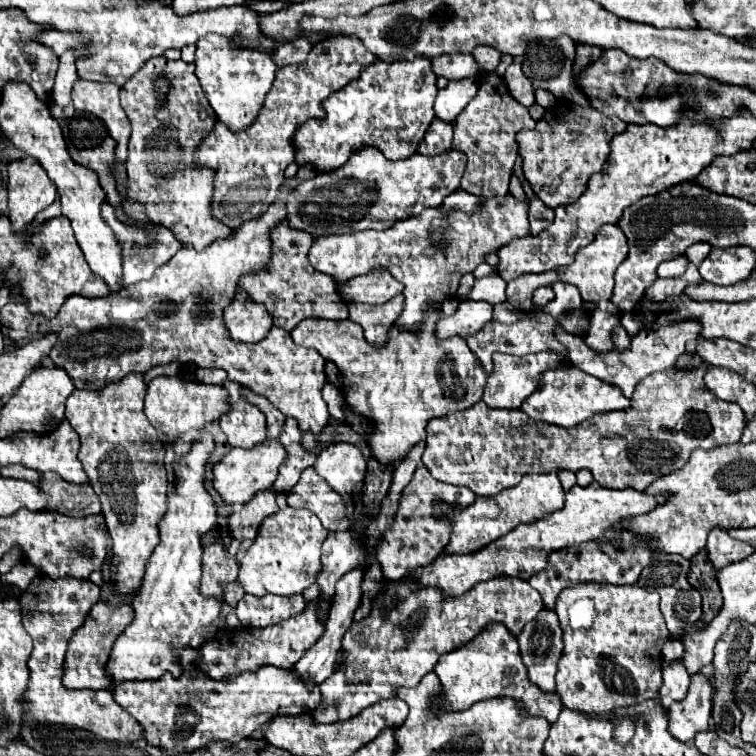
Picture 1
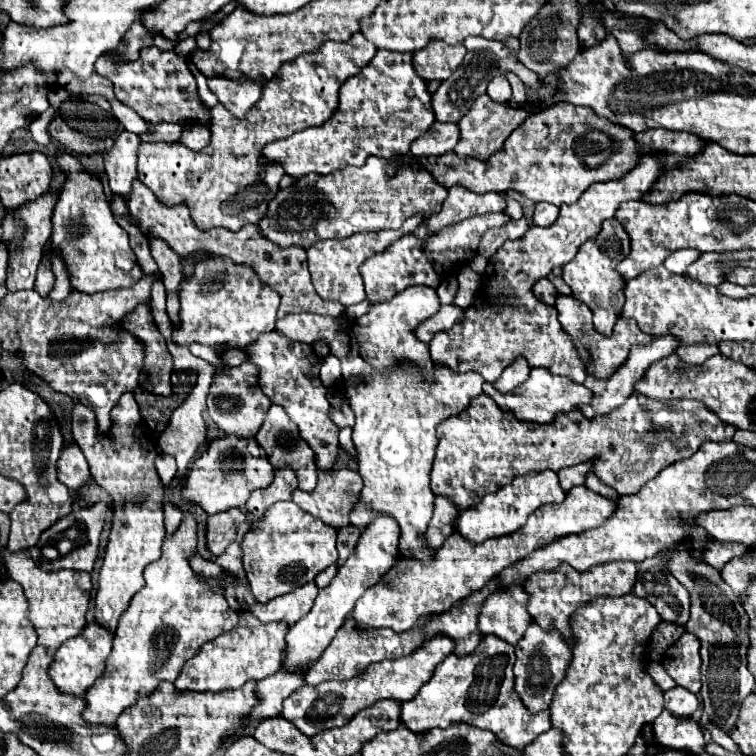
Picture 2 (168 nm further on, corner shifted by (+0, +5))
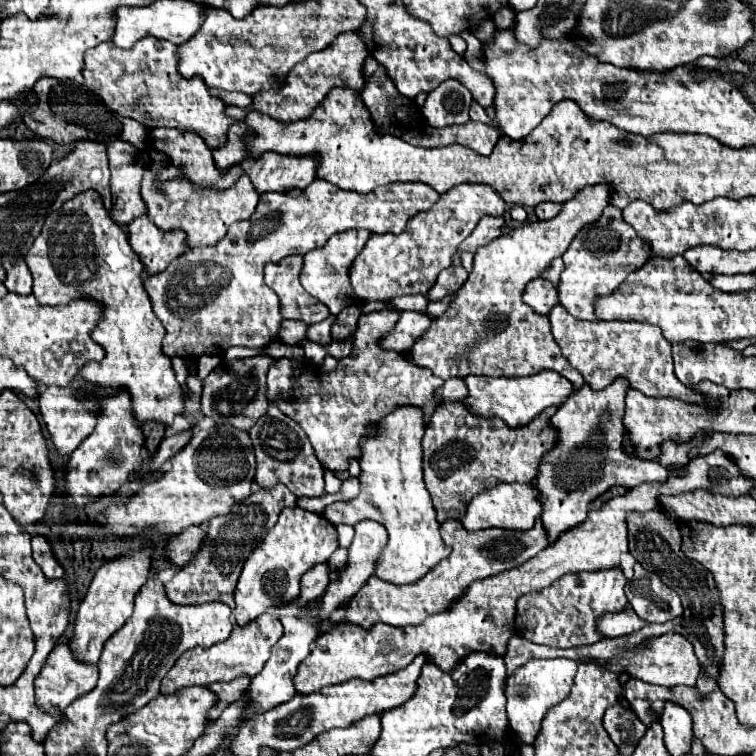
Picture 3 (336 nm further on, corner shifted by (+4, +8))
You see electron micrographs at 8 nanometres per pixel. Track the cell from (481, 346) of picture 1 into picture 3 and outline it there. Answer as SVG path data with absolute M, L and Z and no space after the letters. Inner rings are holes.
M594 185L594 187L582 187L570 201L562 205L562 211L558 217L548 219L548 221L534 221L534 223L524 223L516 229L512 229L508 235L502 235L494 241L490 241L484 247L478 247L474 255L474 267L470 271L468 281L464 287L450 299L448 309L432 321L430 329L418 341L410 351L404 353L412 363L430 369L436 377L440 379L450 379L450 377L468 377L468 375L486 375L486 377L522 377L522 375L534 375L544 369L552 369L566 377L572 385L574 391L578 391L584 385L582 375L562 357L554 337L550 337L550 321L548 317L536 315L524 301L522 293L528 281L540 277L540 273L550 265L552 259L562 257L564 251L568 249L570 241L574 235L584 227L602 215L604 207L610 205L610 189L606 185Z

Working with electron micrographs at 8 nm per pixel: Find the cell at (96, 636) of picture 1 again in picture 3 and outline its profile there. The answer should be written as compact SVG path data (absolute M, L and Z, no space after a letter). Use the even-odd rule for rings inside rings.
M68 643L56 645L52 649L52 653L48 655L40 675L34 681L36 705L42 711L50 711L52 707L66 709L76 697L80 697L82 693L90 693L90 689L94 689L96 681L98 681L98 667L96 665L84 665L84 663L76 661L70 647L68 647Z

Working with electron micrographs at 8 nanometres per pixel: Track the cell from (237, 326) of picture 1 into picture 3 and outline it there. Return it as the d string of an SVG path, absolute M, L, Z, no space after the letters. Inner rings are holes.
M314 179L312 185L304 189L300 197L290 197L282 193L264 193L254 215L246 221L230 225L226 237L216 247L196 247L188 249L184 255L176 257L166 271L148 277L144 281L144 289L152 301L154 313L166 329L166 337L162 343L162 351L166 357L202 357L202 355L220 355L234 345L242 347L262 347L270 343L282 325L280 301L274 291L264 283L264 265L270 261L280 261L288 255L304 255L310 249L322 247L328 237L340 231L348 231L354 227L368 229L374 233L402 233L406 223L420 211L428 211L436 201L438 193L424 183L390 183L378 187L366 195L348 190L336 189L332 195L332 185Z

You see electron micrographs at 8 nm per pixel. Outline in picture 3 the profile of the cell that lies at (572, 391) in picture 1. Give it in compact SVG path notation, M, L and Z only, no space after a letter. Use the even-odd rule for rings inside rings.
M540 371L540 373L528 375L528 377L498 377L498 379L496 377L484 377L484 375L480 375L480 377L470 375L464 381L466 381L466 387L468 387L466 401L462 401L466 405L466 409L470 409L472 413L476 413L478 417L498 417L498 419L502 419L510 427L528 425L546 407L550 407L550 405L562 405L562 401L566 401L566 397L572 393L570 381L566 381L562 375L558 375L554 371Z

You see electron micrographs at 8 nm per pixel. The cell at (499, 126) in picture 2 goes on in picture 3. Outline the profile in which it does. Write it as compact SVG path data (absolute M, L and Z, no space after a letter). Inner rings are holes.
M473 101L469 110L470 119L474 121L483 121L499 129L497 121L495 119L488 119L488 115L485 112L486 110L481 105L476 105L476 101Z

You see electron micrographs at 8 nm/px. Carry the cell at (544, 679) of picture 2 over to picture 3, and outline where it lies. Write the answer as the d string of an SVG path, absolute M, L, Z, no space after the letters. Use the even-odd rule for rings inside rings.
M534 659L534 661L528 661L526 665L522 665L520 669L516 669L514 675L508 679L506 713L508 713L510 729L514 729L516 739L522 745L534 743L546 711L570 695L570 687L574 683L576 669L578 669L578 663L570 661L570 659L548 659L548 661Z

